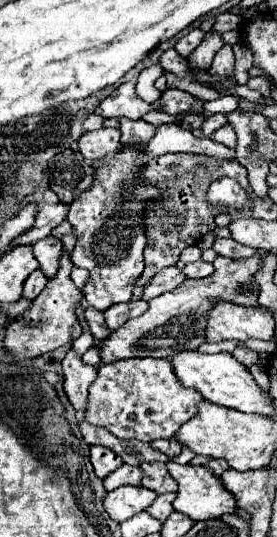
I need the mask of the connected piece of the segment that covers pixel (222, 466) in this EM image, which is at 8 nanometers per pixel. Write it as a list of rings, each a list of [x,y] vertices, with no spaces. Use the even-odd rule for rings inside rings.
[[[196,455],[196,457],[192,459],[192,463],[194,463],[194,465],[206,465],[206,467],[210,467],[210,469],[212,469],[212,473],[214,473],[216,477],[218,477],[218,475],[222,475],[222,473],[228,469],[226,459],[210,459],[210,457]]]

